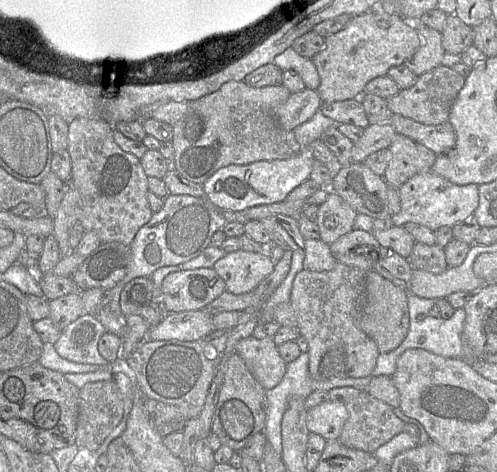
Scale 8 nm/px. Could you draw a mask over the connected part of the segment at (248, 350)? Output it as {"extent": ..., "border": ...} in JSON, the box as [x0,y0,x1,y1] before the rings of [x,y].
{"extent":[235,335,287,390],"border":[[[251,335],[240,340],[235,351],[265,390],[275,387],[283,378],[287,363],[280,356],[272,337],[256,339]]]}

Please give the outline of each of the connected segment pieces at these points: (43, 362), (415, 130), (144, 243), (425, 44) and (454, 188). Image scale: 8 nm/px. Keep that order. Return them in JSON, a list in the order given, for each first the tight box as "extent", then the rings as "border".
[{"extent":[37,343,125,391],"border":[[[44,343],[41,356],[37,361],[41,366],[60,372],[61,374],[66,373],[90,373],[96,372],[100,369],[110,369],[113,374],[113,380],[115,381],[119,391],[120,385],[118,380],[116,380],[116,375],[120,368],[125,369],[124,364],[116,362],[115,364],[107,365],[94,365],[94,364],[83,364],[72,362],[62,358],[55,350],[53,344]]]},{"extent":[390,114,456,155],"border":[[[393,114],[390,124],[396,133],[409,137],[436,155],[445,154],[456,144],[456,132],[449,121],[438,125],[425,125],[402,115]]]},{"extent":[107,194,227,318],"border":[[[169,194],[164,199],[161,210],[155,212],[151,219],[136,233],[131,243],[131,257],[127,272],[123,279],[112,289],[112,299],[107,306],[117,318],[122,318],[120,294],[124,286],[136,277],[149,277],[164,266],[178,265],[198,256],[210,246],[213,234],[222,230],[227,220],[223,213],[207,197],[199,198],[191,195]]]},{"extent":[403,23,446,76],"border":[[[417,23],[417,30],[421,37],[421,46],[418,51],[403,64],[416,76],[442,65],[446,51],[442,46],[441,32]]]},{"extent":[393,171,479,231],"border":[[[429,171],[418,174],[398,188],[400,212],[393,214],[394,226],[403,226],[407,222],[421,224],[435,231],[442,226],[452,227],[472,215],[479,203],[477,184],[456,185]]]}]

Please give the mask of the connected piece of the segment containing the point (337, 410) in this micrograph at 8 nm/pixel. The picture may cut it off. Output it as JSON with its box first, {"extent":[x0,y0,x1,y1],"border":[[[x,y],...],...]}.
{"extent":[306,399,348,441],"border":[[[329,399],[307,410],[306,425],[309,432],[319,434],[326,441],[334,440],[339,438],[347,417],[348,412],[345,404]]]}

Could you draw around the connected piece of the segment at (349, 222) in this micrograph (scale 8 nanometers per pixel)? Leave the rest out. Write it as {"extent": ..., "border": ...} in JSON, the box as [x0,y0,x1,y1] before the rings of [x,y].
{"extent":[316,192,357,244],"border":[[[330,192],[327,200],[318,206],[316,224],[320,240],[332,244],[353,230],[357,212],[336,192]]]}

